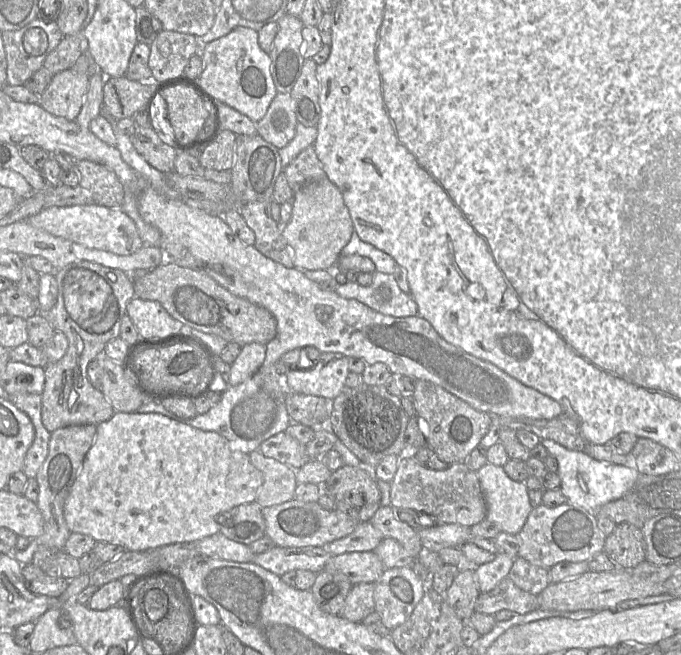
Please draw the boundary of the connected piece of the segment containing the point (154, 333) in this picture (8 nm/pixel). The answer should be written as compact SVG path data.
M134 297L127 304L126 314L143 338L167 338L180 333L183 326L157 301Z

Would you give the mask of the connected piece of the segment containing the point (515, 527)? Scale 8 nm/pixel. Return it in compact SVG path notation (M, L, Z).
M489 462L477 471L477 476L487 505L486 519L494 523L501 532L517 535L532 510L525 483L512 480L502 466Z

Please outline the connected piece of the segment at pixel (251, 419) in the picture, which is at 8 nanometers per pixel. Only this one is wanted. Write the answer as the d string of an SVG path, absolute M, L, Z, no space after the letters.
M258 371L244 382L229 386L217 404L212 406L208 412L197 414L193 418L179 417L165 409L161 402L147 399L136 412L161 414L203 431L216 432L224 437L232 448L245 454L257 450L263 441L285 431L293 422L286 409L285 386L281 376L264 375Z

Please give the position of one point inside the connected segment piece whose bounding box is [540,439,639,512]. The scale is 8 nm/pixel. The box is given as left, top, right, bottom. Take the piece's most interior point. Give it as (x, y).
(587, 482)

